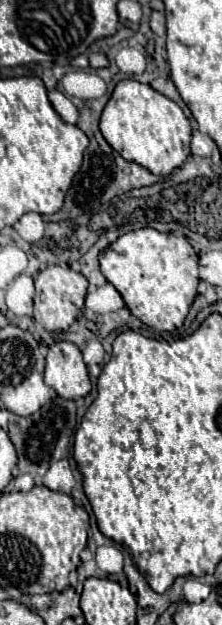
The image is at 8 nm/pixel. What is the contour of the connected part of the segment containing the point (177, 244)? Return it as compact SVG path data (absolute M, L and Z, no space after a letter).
M153 228L127 232L99 254L103 276L119 290L131 314L159 332L175 330L183 324L189 306L197 296L197 260L187 238L157 232Z

